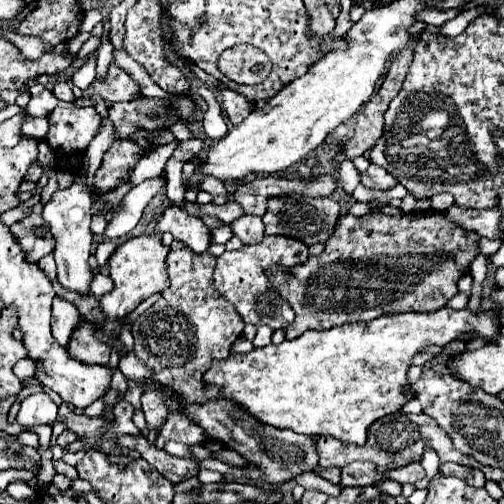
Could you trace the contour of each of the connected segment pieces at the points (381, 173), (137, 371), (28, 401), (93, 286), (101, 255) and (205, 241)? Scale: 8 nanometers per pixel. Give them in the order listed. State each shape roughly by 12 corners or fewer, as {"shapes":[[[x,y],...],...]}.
{"shapes":[[[376,164],[360,172],[362,186],[388,190],[398,184]],[[134,354],[120,360],[120,370],[130,380],[148,380],[150,370]],[[48,394],[22,400],[16,422],[22,428],[54,424],[58,406]],[[94,272],[90,294],[100,298],[112,288],[110,276]],[[104,242],[96,250],[98,266],[104,266],[116,250],[112,242]],[[170,206],[156,232],[170,232],[194,252],[206,252],[210,230],[188,212]]]}

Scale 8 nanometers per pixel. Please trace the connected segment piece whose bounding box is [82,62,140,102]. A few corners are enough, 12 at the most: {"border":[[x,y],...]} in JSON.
{"border":[[114,62],[104,80],[94,80],[82,94],[100,94],[108,102],[140,98],[140,84]]}

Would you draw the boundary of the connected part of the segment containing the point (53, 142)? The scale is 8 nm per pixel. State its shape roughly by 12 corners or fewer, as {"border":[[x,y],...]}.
{"border":[[94,106],[54,108],[48,144],[84,154],[102,116]]}

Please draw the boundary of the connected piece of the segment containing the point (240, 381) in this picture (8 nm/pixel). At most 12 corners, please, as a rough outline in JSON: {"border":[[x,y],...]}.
{"border":[[440,308],[304,332],[212,362],[260,422],[362,446],[408,400],[410,358],[496,340]]}

